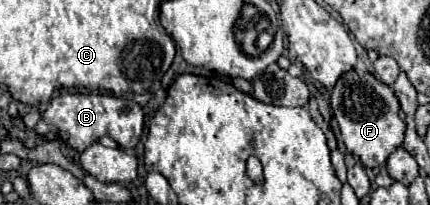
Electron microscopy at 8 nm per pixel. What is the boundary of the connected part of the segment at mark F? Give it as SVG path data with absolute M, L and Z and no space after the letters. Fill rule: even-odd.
M355 70L343 72L331 90L331 108L339 122L345 148L357 156L363 166L377 168L385 164L389 154L403 144L407 124L399 116L399 100L393 88L383 84L375 74L357 74Z

